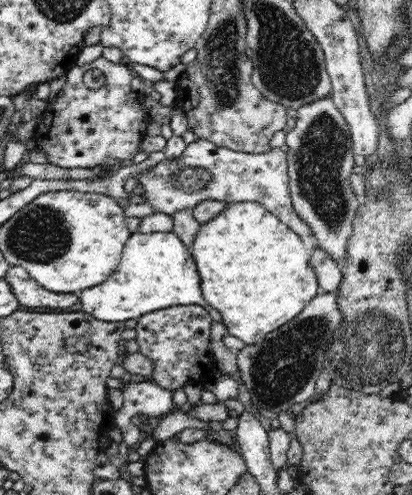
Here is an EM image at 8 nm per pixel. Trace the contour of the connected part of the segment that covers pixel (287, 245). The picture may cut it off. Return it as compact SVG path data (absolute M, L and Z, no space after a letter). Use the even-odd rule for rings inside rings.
M249 201L231 203L217 217L202 224L190 251L201 273L201 291L205 301L221 311L226 332L249 345L259 342L269 331L299 315L303 307L317 295L318 279L310 264L317 247L315 237L305 236L301 239L261 203Z

